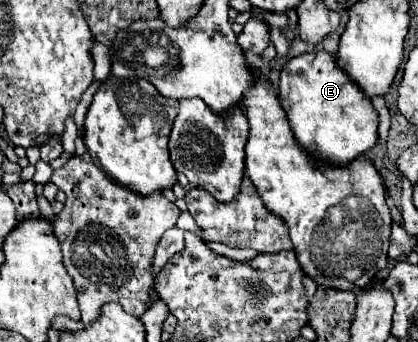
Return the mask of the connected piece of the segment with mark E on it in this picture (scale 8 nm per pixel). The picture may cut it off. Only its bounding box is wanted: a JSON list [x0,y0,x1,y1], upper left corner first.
[278,50,378,166]

